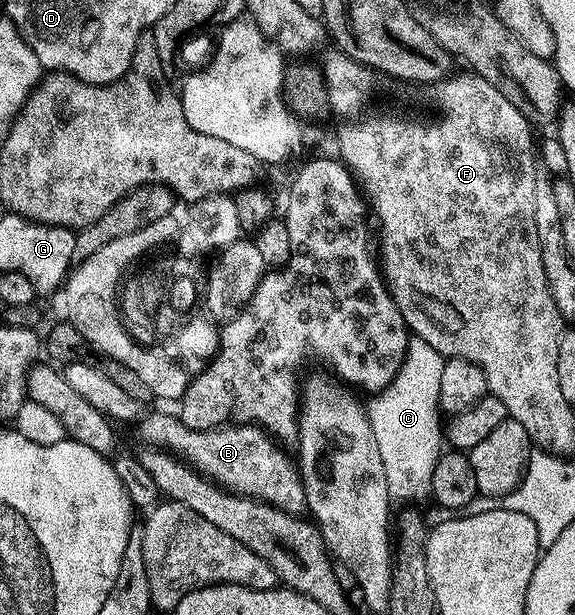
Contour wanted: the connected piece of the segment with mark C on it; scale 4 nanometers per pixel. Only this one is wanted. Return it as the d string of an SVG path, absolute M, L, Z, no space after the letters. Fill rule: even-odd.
M409 336L408 350L398 375L394 375L391 384L375 394L369 400L372 402L366 405L368 421L385 467L392 503L402 499L408 499L410 503L428 501L432 492L431 479L442 452L440 392L445 360L441 353L430 347L430 343L426 343L426 339Z

